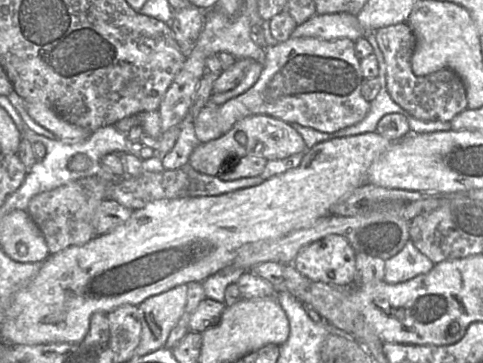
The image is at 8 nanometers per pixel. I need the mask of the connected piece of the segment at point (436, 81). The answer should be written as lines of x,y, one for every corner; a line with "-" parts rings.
407,22
377,29
375,37
386,63
387,91
393,101
408,114
423,121
450,122
467,109
464,83
452,69
443,68
422,77
414,75
411,58
416,47
416,37

